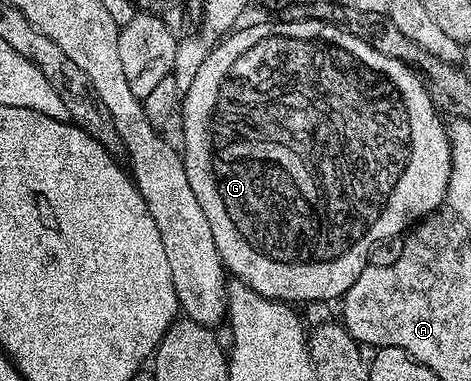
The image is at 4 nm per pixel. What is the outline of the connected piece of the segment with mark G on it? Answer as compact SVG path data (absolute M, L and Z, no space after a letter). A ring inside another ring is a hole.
M281 19L280 24L252 24L249 28L233 31L231 34L224 36L222 40L216 44L212 52L202 66L198 69L198 74L194 77L194 82L190 85L190 90L186 91L182 103L178 108L178 124L184 127L184 148L182 147L182 155L184 158L184 169L186 170L186 178L190 180L190 190L194 190L194 198L198 198L199 205L202 206L203 213L206 214L206 222L210 222L210 230L214 230L214 246L218 246L218 254L220 261L224 263L225 269L235 279L240 280L250 290L265 296L267 300L278 300L287 302L292 306L305 306L312 300L327 300L329 302L339 301L348 293L350 286L354 286L354 282L358 278L358 274L362 274L362 270L368 267L368 251L371 244L379 242L382 238L390 238L391 236L400 236L407 233L417 222L424 219L425 216L432 215L445 203L448 195L448 183L450 182L450 174L452 173L452 143L448 140L445 121L442 119L440 112L431 101L428 93L428 85L416 72L413 67L402 63L398 58L387 57L374 50L373 46L368 46L366 42L356 38L352 33L338 27L336 24L330 24L326 21L307 20L288 21Z

